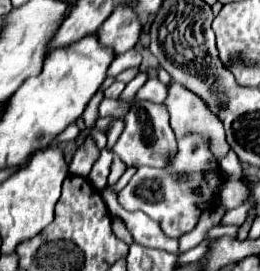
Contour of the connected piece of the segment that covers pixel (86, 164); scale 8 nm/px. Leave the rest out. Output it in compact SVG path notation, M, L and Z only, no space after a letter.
M87 136L85 146L75 152L75 156L73 156L71 164L69 164L69 172L75 174L75 176L83 176L85 178L85 176L89 176L91 166L97 162L97 158L99 158L99 150L97 150L95 142Z

